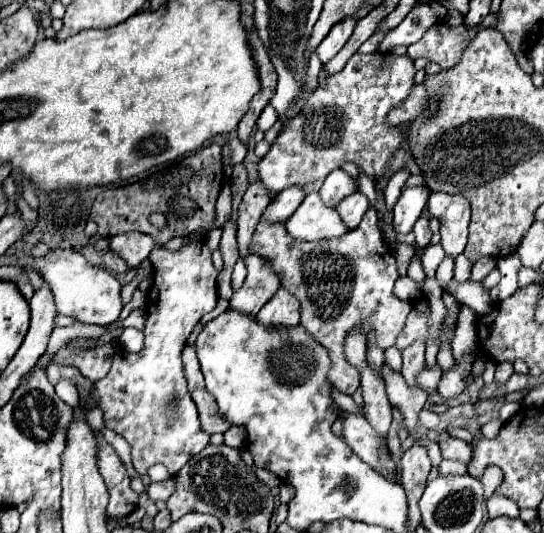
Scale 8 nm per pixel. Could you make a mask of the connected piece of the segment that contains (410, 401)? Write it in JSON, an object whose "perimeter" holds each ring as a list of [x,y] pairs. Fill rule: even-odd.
{"perimeter":[[[388,364],[382,366],[382,376],[386,380],[386,392],[390,402],[394,404],[394,408],[398,408],[404,414],[404,424],[410,432],[410,436],[402,443],[402,452],[406,452],[412,444],[414,444],[414,428],[420,424],[420,410],[424,406],[424,402],[428,400],[428,392],[424,390],[412,390],[410,386],[406,386],[404,376],[396,370],[392,370]]]}

